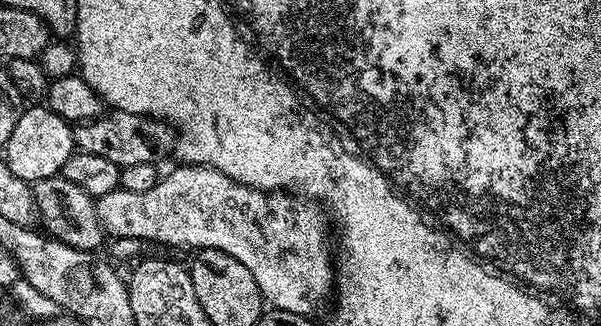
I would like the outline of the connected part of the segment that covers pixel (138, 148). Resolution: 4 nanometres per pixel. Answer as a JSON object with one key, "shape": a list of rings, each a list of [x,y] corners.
{"shape":[[[133,112],[111,116],[115,117],[91,115],[80,120],[71,130],[75,149],[80,153],[101,155],[101,159],[109,159],[109,163],[122,167],[133,163],[159,163],[175,145],[176,134],[158,119],[148,119]]]}

